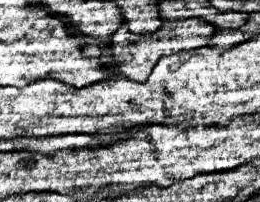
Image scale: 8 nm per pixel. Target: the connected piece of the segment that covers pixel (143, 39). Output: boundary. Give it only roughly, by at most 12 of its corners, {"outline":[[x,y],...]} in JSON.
{"outline":[[198,17],[162,29],[112,35],[116,69],[142,81],[154,63],[210,43],[214,25]]}

